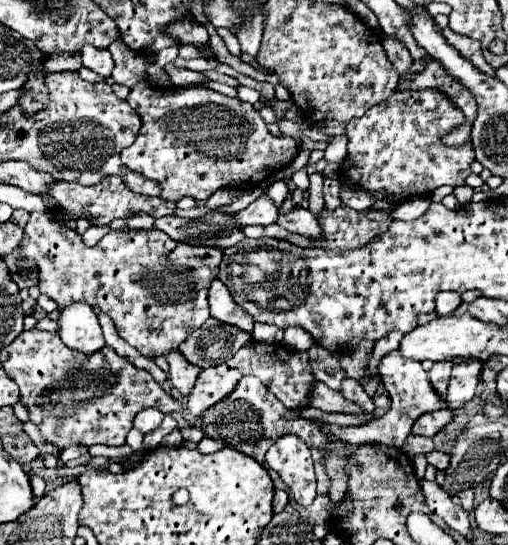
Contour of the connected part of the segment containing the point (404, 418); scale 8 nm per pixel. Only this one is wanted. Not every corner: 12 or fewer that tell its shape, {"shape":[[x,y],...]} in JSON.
{"shape":[[399,350],[377,372],[387,414],[369,426],[321,424],[351,444],[401,448],[421,414],[447,408],[421,364]]}

